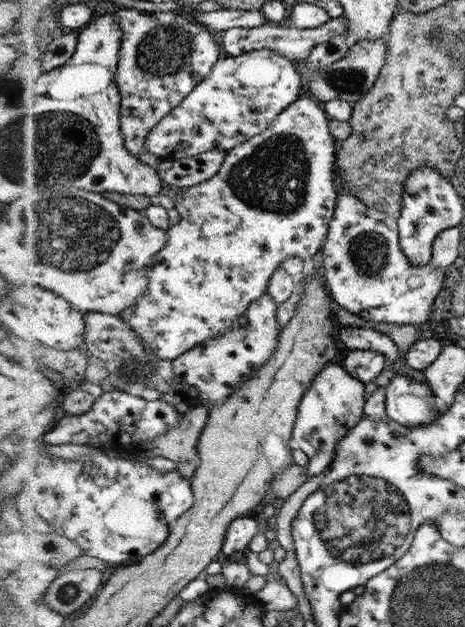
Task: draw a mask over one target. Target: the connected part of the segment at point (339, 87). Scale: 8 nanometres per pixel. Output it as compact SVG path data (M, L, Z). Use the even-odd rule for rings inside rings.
M387 36L378 39L362 40L351 45L347 54L337 62L318 70L309 70L304 60L292 60L296 69L303 76L303 83L307 92L311 91L315 98L320 98L324 103L333 99L346 100L354 103L358 101L368 90L372 88L380 76L380 70L386 64L389 57L388 46L386 45Z

